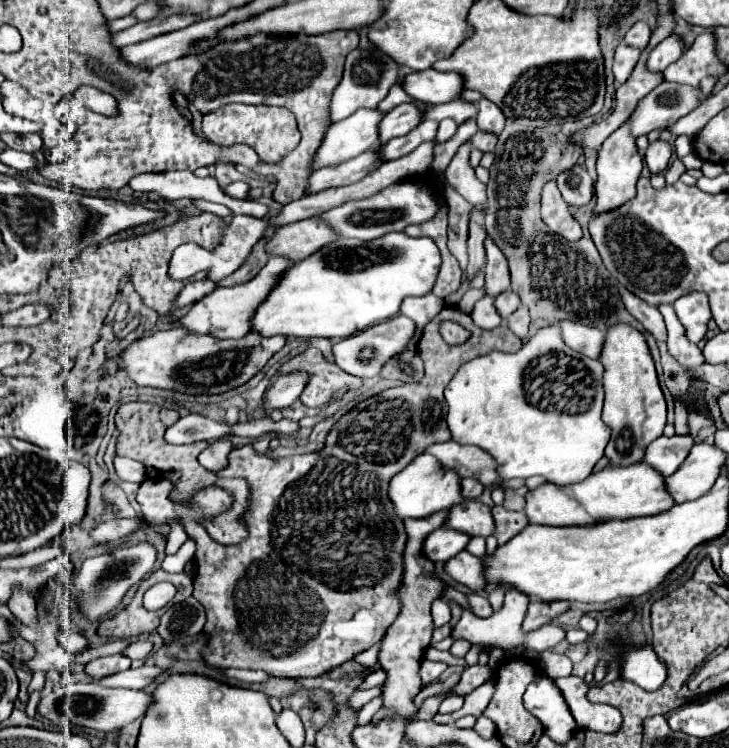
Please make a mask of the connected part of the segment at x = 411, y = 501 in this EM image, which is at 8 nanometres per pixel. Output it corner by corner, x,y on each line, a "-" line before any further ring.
422,453
410,465
406,465
396,477
392,477
388,497
396,509
396,515
406,521
406,519
424,519
430,517
438,511
446,511
452,505
458,505
462,501
460,495
460,477
454,471
442,471
436,465
436,459
428,453

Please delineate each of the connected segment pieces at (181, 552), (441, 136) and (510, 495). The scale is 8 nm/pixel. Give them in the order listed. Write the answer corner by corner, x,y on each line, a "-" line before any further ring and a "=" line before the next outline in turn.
188,539
174,555
166,555
166,559
162,561
162,569
168,571
168,573
184,571
186,563
192,561
192,557
194,557
194,551
196,551
194,547
196,547
196,543
192,539
=
444,119
440,121
440,127
438,127
438,135
436,135
436,141
448,141
454,133
456,133
456,121
454,119
=
508,489
508,491
506,491
504,507
510,509
510,511
522,511
522,509
524,509
524,497
520,497
520,495
516,495
512,489

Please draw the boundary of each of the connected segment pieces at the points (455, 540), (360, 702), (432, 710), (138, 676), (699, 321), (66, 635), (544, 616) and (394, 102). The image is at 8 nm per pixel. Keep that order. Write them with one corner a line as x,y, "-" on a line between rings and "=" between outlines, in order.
440,527
436,531
432,531
426,539
424,539
424,545
422,545
422,551
424,555
430,559
430,561
448,561
452,559
454,555
458,555
466,543
470,541
468,535
460,533
460,531
454,531
454,529
446,529
446,527
=
374,687
374,689
368,689
368,691
356,691
356,693
352,693
352,697
348,699
348,707
352,709
352,711
360,711
370,699
374,699
374,697
378,697
382,693
382,687
=
438,695
438,697
430,697
430,699
426,699
424,705
420,707
420,711
418,711
416,717
420,717
420,719
432,719
432,717
438,713
438,705
440,705
442,699
444,699
444,695
=
140,665
140,667
132,667
128,671
120,671
102,679
96,679
94,683
104,685
104,687
126,687
126,689
144,689
152,683
152,679
156,675
160,675
162,669
160,667
148,667
148,665
=
690,293
674,301
674,311
686,329
686,337
692,343
700,343
706,337
706,323
712,317
708,299
704,293
=
64,617
60,623
60,633
58,633
58,643
70,653
76,655
80,651
84,651
88,647
88,641
78,633
76,625
72,623
72,619
=
530,601
526,619
524,619
524,623
522,623
522,631
524,631
524,633
536,631
536,629
552,623
552,619
556,619
556,617
562,615
562,613
566,613
568,609
570,609
570,603
566,603
566,601
556,601
556,603
=
396,83
396,85
390,89
388,97
378,105
378,109
380,109
382,113
388,113
388,111
392,111
394,107
398,107
400,103
406,103
406,101
412,101
412,97
408,97
408,95
404,93
404,89
400,87
400,83

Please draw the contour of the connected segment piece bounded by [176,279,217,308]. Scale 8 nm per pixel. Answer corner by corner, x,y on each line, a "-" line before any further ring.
210,279
189,282
179,293
176,305
178,308
187,306
187,299
189,303
192,303
192,297
194,304
208,293
211,293
216,287
216,283
211,281

